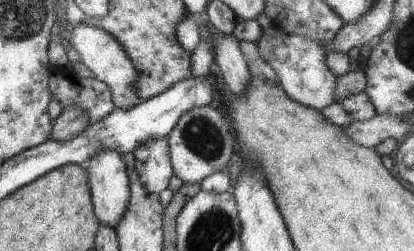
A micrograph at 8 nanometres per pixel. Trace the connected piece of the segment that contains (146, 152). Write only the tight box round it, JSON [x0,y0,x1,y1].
[131,136,172,193]

